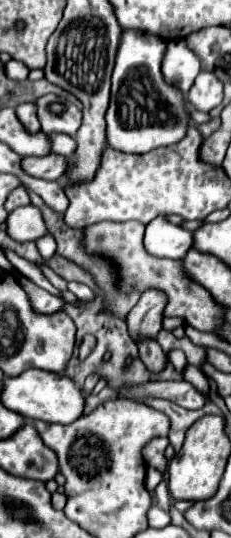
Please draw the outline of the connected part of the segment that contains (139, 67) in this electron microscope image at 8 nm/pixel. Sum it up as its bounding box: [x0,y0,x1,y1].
[107,30,191,154]

